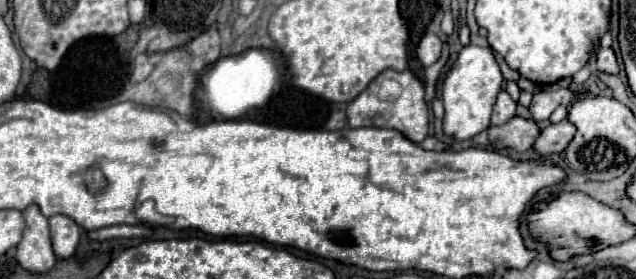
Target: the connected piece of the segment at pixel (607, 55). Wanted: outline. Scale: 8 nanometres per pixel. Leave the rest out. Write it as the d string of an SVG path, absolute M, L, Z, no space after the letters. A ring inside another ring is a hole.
M601 49L597 55L597 69L609 75L619 75L619 63L613 49Z

